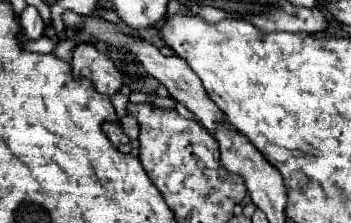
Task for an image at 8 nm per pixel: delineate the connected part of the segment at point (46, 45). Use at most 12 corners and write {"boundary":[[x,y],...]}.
{"boundary":[[41,37],[36,41],[24,40],[24,48],[42,54],[54,50],[57,42]]}

